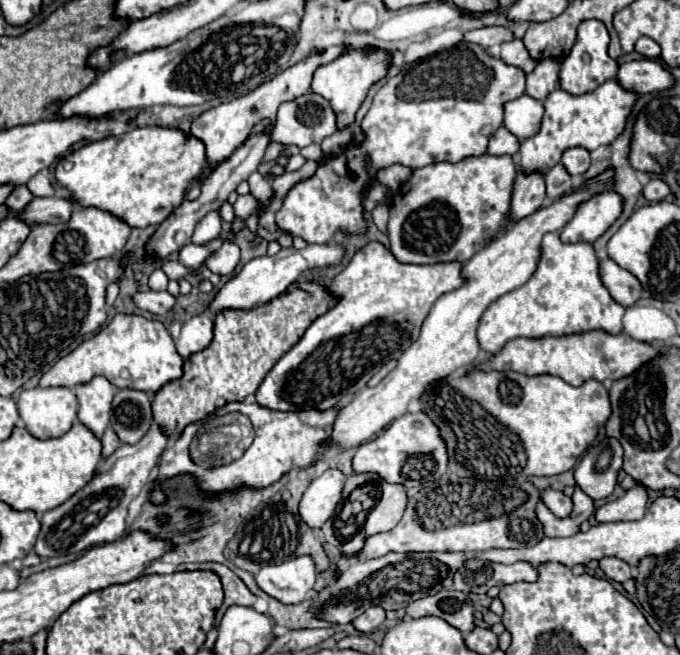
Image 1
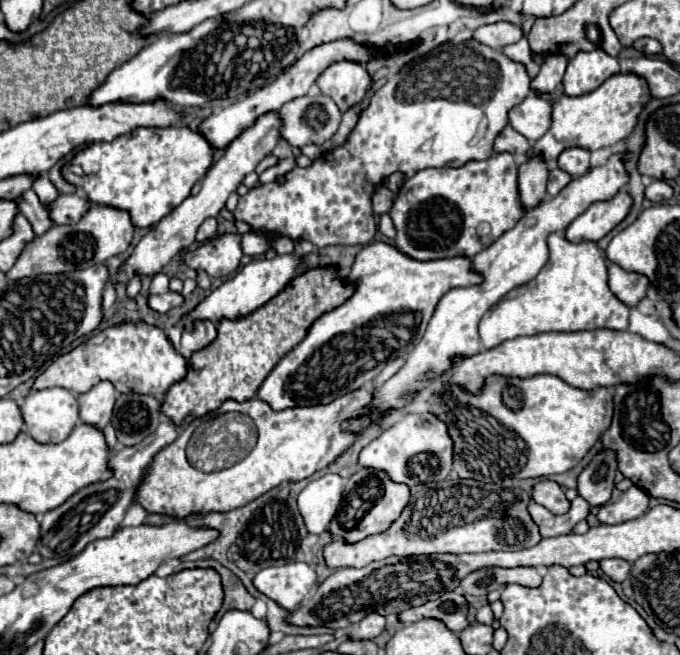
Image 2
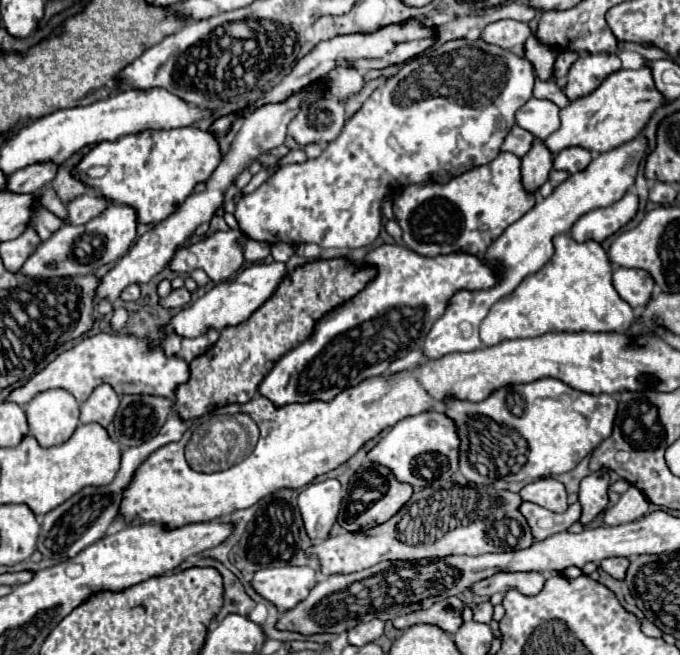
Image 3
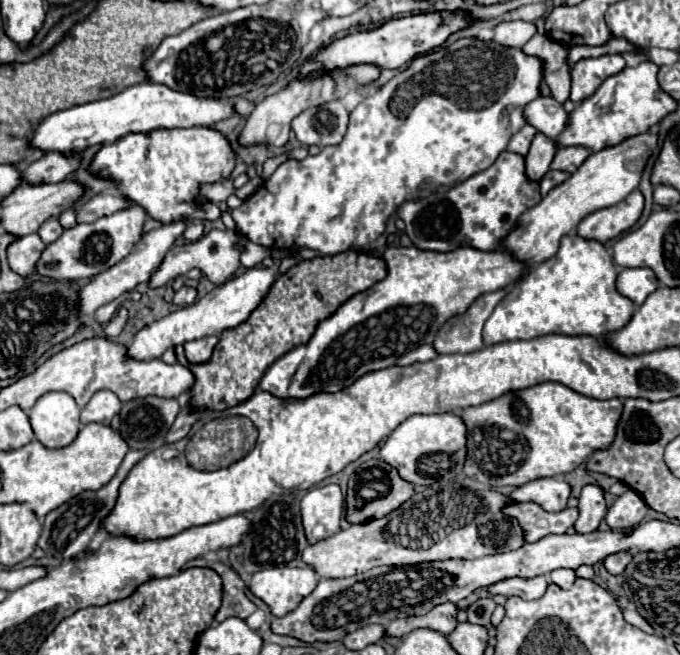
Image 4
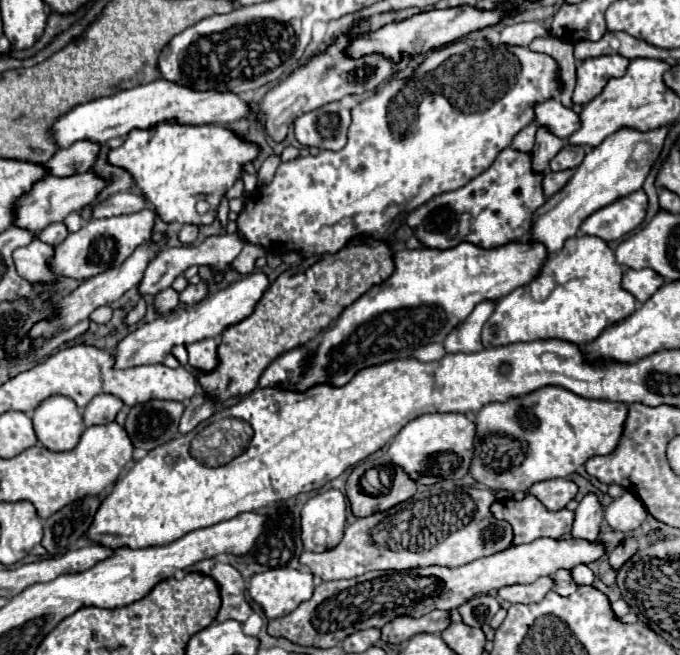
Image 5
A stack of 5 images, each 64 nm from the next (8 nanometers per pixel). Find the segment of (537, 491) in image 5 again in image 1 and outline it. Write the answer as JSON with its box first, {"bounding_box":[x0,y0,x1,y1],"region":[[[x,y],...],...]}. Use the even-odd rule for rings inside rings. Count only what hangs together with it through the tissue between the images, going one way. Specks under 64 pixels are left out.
{"bounding_box":[542,488,572,518],"region":[[[548,488],[542,492],[542,502],[550,508],[550,512],[558,518],[566,518],[572,512],[572,498],[560,490]]]}

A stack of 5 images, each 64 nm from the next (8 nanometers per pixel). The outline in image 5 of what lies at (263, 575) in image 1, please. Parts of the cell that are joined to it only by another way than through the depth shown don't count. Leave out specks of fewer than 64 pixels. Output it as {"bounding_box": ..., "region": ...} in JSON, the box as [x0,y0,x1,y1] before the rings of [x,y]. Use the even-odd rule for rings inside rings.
{"bounding_box":[248,568,314,618],"region":[[[274,568],[270,572],[254,574],[248,592],[252,600],[264,608],[268,618],[280,618],[290,614],[304,600],[310,600],[314,576],[308,570]]]}

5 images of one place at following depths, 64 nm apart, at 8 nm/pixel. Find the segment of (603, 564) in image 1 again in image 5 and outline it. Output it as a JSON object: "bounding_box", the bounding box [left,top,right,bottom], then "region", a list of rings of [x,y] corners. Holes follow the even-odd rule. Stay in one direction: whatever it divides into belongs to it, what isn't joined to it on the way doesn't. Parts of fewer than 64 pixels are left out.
{"bounding_box":[608,538,638,570],"region":[[[628,538],[624,544],[618,544],[618,546],[610,552],[610,556],[608,556],[610,566],[612,566],[614,570],[622,568],[622,564],[624,564],[626,560],[630,560],[630,556],[632,556],[636,550],[638,550],[638,542],[636,542],[634,538]]]}

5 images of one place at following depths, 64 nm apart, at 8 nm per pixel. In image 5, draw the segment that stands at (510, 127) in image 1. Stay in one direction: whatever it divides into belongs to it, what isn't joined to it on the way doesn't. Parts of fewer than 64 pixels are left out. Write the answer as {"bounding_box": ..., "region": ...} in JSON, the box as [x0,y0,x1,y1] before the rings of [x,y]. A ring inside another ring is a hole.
{"bounding_box":[534,98,580,140],"region":[[[556,98],[544,100],[534,106],[534,122],[562,140],[566,140],[580,126],[578,114],[570,108],[564,108],[562,102]]]}

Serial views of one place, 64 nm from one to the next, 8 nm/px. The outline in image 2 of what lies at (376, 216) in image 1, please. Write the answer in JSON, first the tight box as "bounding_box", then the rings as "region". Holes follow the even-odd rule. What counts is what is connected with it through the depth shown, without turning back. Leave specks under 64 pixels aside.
{"bounding_box":[378,214,396,238],"region":[[[380,214],[378,230],[380,230],[384,236],[388,236],[388,238],[394,238],[394,236],[396,236],[396,230],[394,230],[392,220],[390,220],[390,216],[388,216],[388,214]]]}

